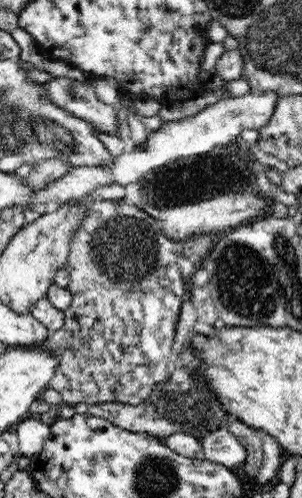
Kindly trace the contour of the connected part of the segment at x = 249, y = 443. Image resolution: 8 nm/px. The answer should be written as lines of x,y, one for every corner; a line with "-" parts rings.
231,417
226,421
226,428
244,446
247,455
244,470
248,476
255,478
259,473
259,467
263,459
261,444
264,431
253,429
252,426
245,425
243,421
235,417

